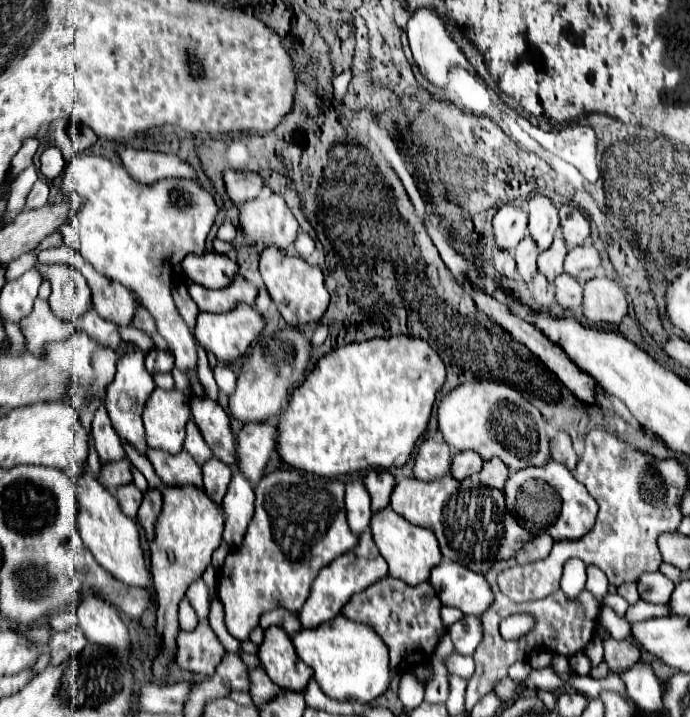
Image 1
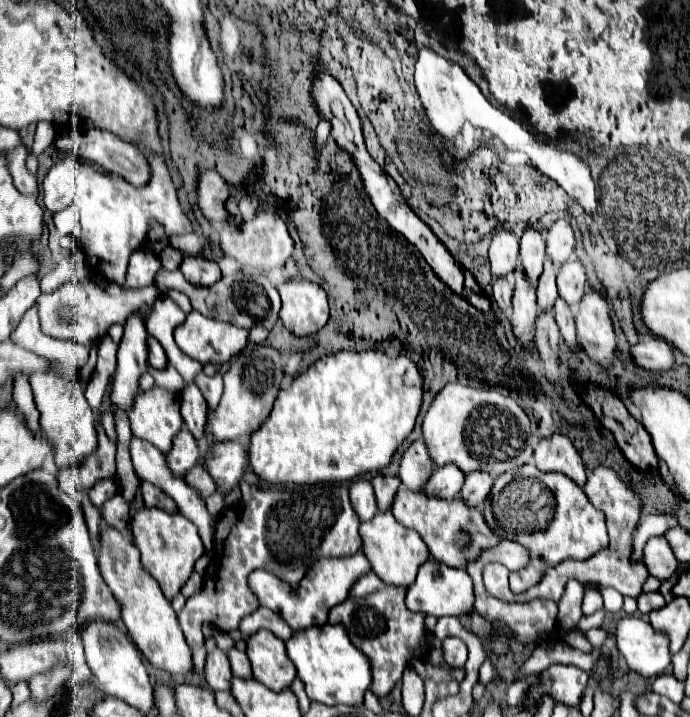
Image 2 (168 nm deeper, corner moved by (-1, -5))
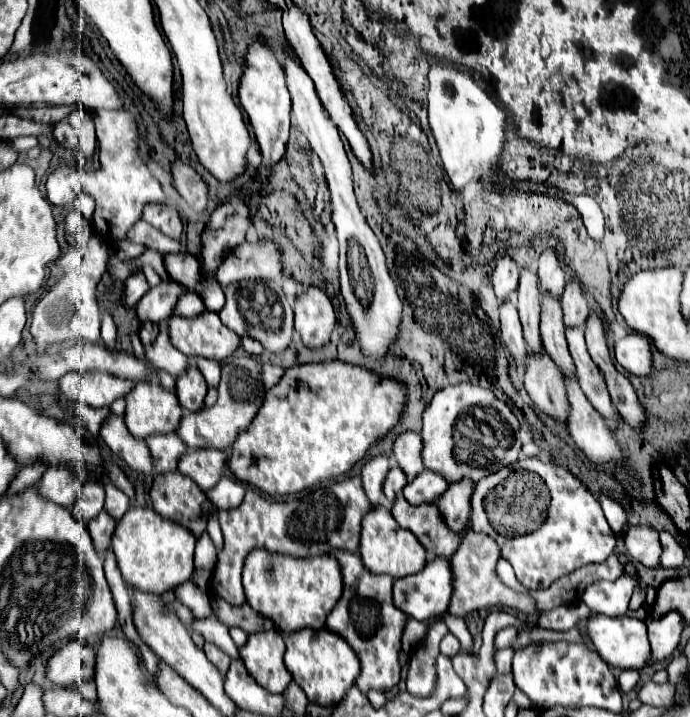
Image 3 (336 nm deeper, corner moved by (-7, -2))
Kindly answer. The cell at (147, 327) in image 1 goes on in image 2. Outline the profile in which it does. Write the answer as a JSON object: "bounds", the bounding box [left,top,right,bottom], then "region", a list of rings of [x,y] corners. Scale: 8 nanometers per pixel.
{"bounds":[36,280,159,344],"region":[[[69,280],[67,286],[57,288],[51,296],[40,296],[36,300],[41,330],[53,338],[65,338],[75,340],[81,344],[95,342],[103,334],[107,334],[111,324],[123,324],[131,312],[147,310],[157,300],[159,290],[157,286],[147,288],[121,288],[119,284],[109,284],[107,288],[101,288],[93,284],[91,280]]]}

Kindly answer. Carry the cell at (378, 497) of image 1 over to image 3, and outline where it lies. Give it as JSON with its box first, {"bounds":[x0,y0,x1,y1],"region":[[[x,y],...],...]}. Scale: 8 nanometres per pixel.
{"bounds":[383,467,407,501],"region":[[[393,467],[389,469],[387,473],[387,479],[385,479],[385,485],[383,485],[383,493],[389,501],[395,501],[395,497],[403,491],[403,485],[407,483],[405,479],[405,473],[399,469],[399,467]]]}

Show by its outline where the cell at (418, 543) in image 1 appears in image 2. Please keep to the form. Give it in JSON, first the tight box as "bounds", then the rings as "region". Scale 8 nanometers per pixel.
{"bounds":[359,512,429,586],"region":[[[377,512],[373,520],[361,522],[359,534],[363,540],[363,554],[371,564],[371,570],[385,582],[393,586],[403,586],[413,584],[413,576],[417,576],[419,566],[429,558],[429,550],[425,544],[421,544],[421,538],[417,532],[409,532],[409,528],[401,528],[397,520],[393,520],[391,512]]]}

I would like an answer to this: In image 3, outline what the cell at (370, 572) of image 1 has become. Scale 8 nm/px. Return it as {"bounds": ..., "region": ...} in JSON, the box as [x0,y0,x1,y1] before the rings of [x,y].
{"bounds":[243,549,343,633],"region":[[[255,549],[247,555],[245,561],[243,589],[247,603],[257,613],[271,617],[283,633],[299,631],[303,627],[323,629],[327,613],[331,613],[343,593],[343,575],[339,569],[339,561],[333,555],[297,559]]]}

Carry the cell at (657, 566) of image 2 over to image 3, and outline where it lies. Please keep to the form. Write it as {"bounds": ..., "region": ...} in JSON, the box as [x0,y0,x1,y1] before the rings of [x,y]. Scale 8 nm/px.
{"bounds":[625,527,663,567],"region":[[[629,527],[625,531],[625,545],[633,559],[647,567],[659,567],[663,547],[659,545],[659,533],[649,527]]]}

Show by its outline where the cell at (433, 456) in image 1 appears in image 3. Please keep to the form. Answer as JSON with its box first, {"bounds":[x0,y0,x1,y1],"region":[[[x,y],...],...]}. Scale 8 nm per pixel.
{"bounds":[393,433,425,479],"region":[[[403,433],[395,445],[393,445],[393,453],[395,453],[395,459],[399,463],[399,467],[403,469],[403,473],[413,479],[419,475],[419,471],[425,469],[423,465],[423,455],[421,455],[421,435],[419,433]]]}

